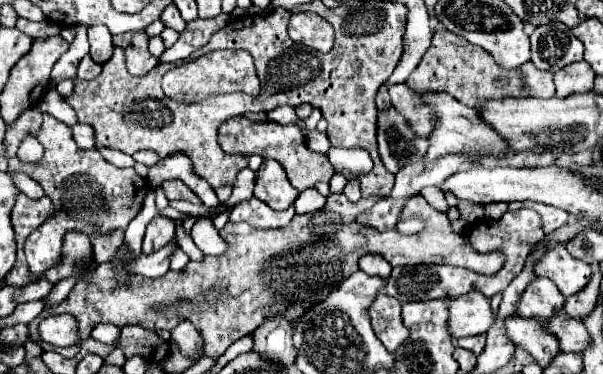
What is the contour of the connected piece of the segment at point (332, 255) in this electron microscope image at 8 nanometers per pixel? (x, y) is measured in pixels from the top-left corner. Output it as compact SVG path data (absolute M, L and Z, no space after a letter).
M330 194L326 206L316 212L316 214L302 214L302 216L294 216L292 222L284 228L276 228L276 230L256 230L246 222L234 224L228 222L222 230L220 236L228 242L228 252L222 256L204 256L202 262L188 262L188 266L180 272L168 272L164 278L144 278L144 276L132 276L128 288L118 288L114 274L110 270L110 264L100 264L94 272L90 272L88 276L80 276L76 286L70 290L70 294L66 296L66 300L58 306L44 308L40 316L36 320L32 320L28 324L29 338L34 342L39 342L38 322L44 320L46 316L59 314L72 314L78 320L78 332L80 338L88 338L92 328L96 324L114 324L114 326L142 326L148 330L172 330L178 322L182 320L190 320L196 330L202 334L204 342L206 342L206 352L212 358L218 358L226 352L226 348L236 342L238 338L252 334L268 316L276 316L282 314L286 318L298 318L306 312L306 308L310 308L314 302L324 300L328 292L332 292L332 288L338 286L340 280L348 278L350 274L354 274L358 270L358 260L360 256L368 254L368 252L382 252L382 256L392 264L392 266L406 266L406 264L452 264L452 266L462 266L468 270L474 270L478 274L494 274L502 268L504 264L504 256L500 252L492 252L492 254L478 254L472 250L472 246L468 244L466 236L458 236L456 232L452 232L450 228L450 220L446 218L446 214L434 210L422 196L414 196L406 202L406 206L400 212L400 220L404 220L406 216L416 216L420 214L426 230L418 232L418 234L402 234L398 232L398 228L386 230L386 232L378 232L376 228L358 224L356 216L366 212L368 208L372 208L378 200L382 200L380 196L370 196L370 198L362 198L358 204L352 204L344 194Z

